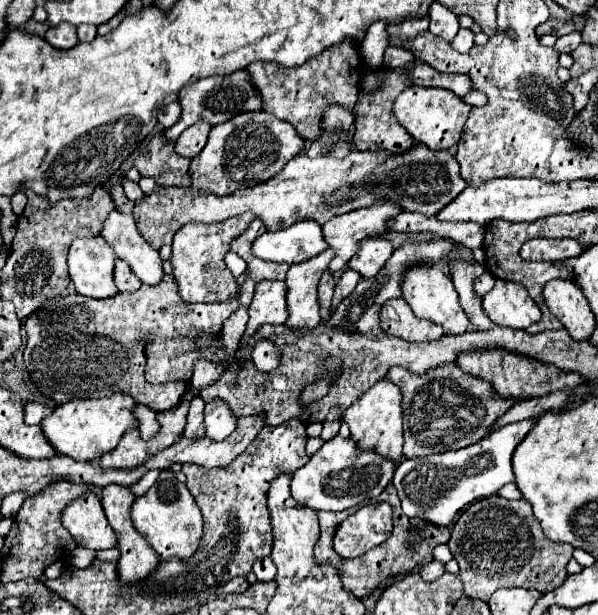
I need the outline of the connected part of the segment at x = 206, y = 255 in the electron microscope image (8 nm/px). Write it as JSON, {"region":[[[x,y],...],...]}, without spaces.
{"region":[[[244,212],[242,216],[234,216],[222,224],[186,224],[176,232],[172,244],[172,266],[184,302],[226,302],[236,294],[238,284],[226,268],[224,256],[230,252],[230,242],[244,234],[254,218],[256,216],[250,216],[250,212]]]}

